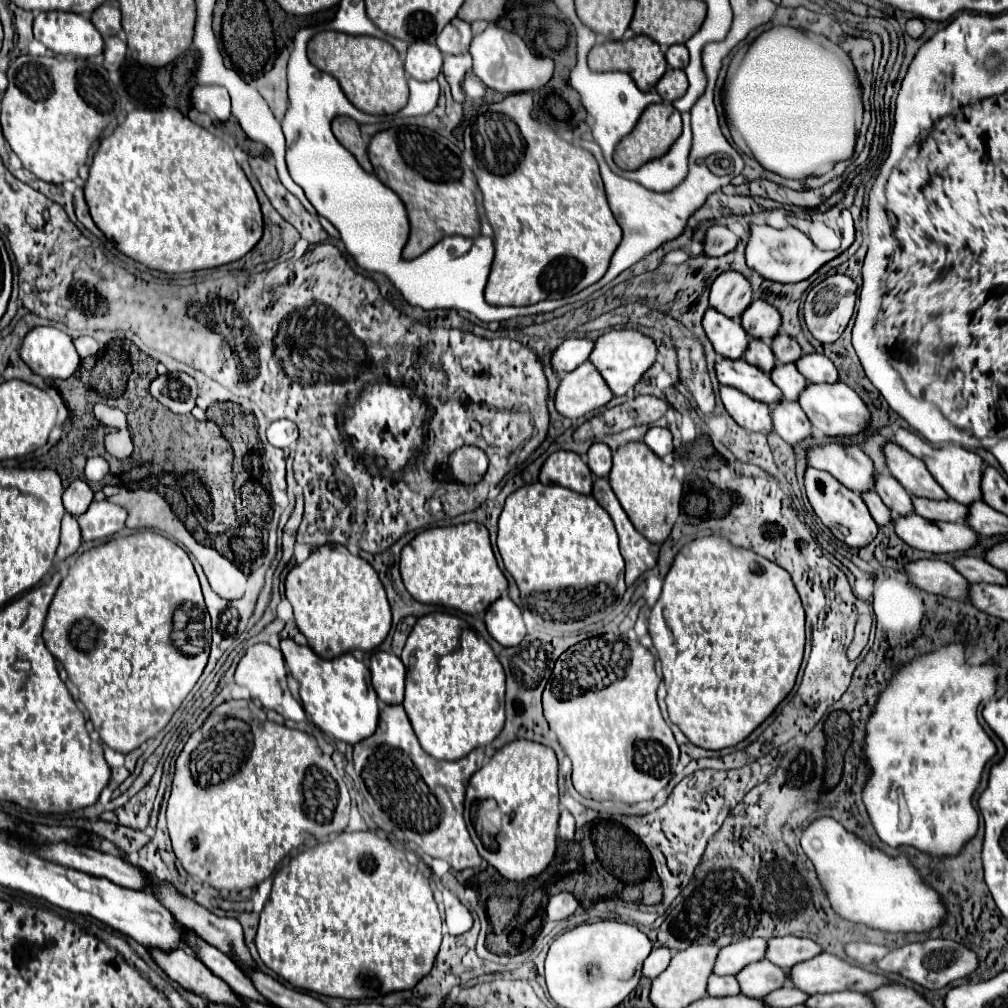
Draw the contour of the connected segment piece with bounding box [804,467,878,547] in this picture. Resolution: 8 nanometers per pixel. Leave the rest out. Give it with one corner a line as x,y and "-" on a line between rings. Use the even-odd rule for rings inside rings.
806,467
804,487
806,487
806,497
808,497
814,513
836,535
836,539
840,539
848,547
864,547
864,545
868,545
876,537
878,525
876,525
876,521
872,521
872,515
870,515
868,507
864,505
862,497
858,497
858,493
850,491
848,487
840,485
840,481
836,481
836,477
832,477
828,471
820,471
820,469
814,469
814,467
-
834,523
846,527
848,533
842,535
834,527

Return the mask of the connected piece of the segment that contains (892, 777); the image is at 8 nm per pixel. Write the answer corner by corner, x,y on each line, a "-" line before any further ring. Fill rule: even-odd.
962,645
940,647
934,653
916,657
898,671
896,679
888,683
888,689
876,703
874,715
868,719
868,737
864,745
866,759
872,769
872,775
864,787
864,803
878,837
886,845
912,845
932,855
948,855
958,853
962,845
976,835
978,813
972,807
972,793
980,783
984,765
996,753
996,745
978,723
976,709
980,703
992,699
994,693
996,667
966,665
-
900,795
910,807
912,819
908,825
900,823

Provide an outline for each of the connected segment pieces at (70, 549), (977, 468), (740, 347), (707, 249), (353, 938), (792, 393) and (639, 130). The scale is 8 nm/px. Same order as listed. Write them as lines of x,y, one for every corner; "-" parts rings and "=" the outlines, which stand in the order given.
66,513
62,519
62,537
60,537
60,547
58,547
58,559
66,559
70,555
74,555
78,551
82,543
82,535
80,535
80,527
78,521
=
900,427
896,431
896,443
906,449
910,455
922,459
930,471
930,475
936,479
936,483
940,487
946,489
948,497
962,503
962,505
970,505
972,501
976,499
982,499
980,497
980,477
982,477
982,467
984,467
984,461
974,453
974,451
968,451
964,447
958,447
958,445
944,445
944,447
932,447
932,445
926,445
926,441
922,441
916,433
912,433
910,429
904,429
=
708,307
702,319
702,327
706,337
714,345
716,353
722,357
744,357
744,349
748,345
748,335
742,325
724,313
=
712,225
704,235
702,247
704,247
704,255
724,255
730,249
734,249
736,243
738,237
732,231
728,231
722,225
=
372,831
342,833
334,841
320,843
312,849
304,849
296,857
292,857
292,861
286,867
282,867
274,877
272,893
260,913
260,925
258,925
258,933
256,933
258,955
264,961
264,965
268,969
272,969
278,977
288,981
296,989
306,989
312,993
322,993
328,997
342,997
342,999
374,999
380,993
386,995
392,991
412,989
432,969
438,949
440,949
440,943
442,943
442,919
440,919
436,901
432,897
430,881
418,871
418,867
408,863
404,851
392,847
386,837
378,837
=
776,363
774,369
770,371
770,379
772,383
782,391
784,399
796,401
798,393
806,387
806,379
798,373
794,363
=
672,103
648,105
644,109
644,113
640,115
636,127
624,139
620,139
620,143
616,145
616,149
614,149
614,163
620,169
628,169
628,171
638,169
646,161
664,155
680,133
682,133
682,119
680,119
680,113
672,107

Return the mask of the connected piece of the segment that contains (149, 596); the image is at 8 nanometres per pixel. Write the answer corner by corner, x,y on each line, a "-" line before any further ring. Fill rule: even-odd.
152,531
94,547
68,569
50,603
42,637
78,687
80,703
110,749
130,753
154,737
192,691
208,661
208,613
202,611
206,607
188,553
-
188,601
202,603
202,609
180,605

